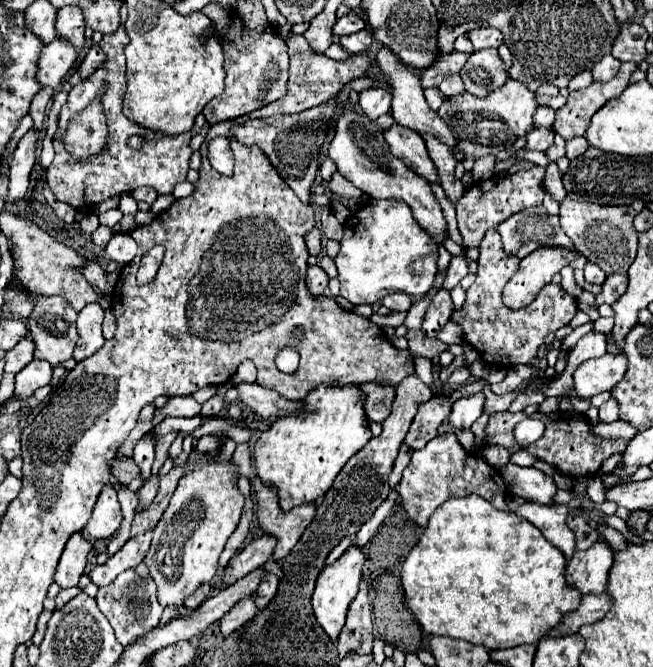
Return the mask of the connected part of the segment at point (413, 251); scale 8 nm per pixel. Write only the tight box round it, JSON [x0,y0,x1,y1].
[334,198,438,306]

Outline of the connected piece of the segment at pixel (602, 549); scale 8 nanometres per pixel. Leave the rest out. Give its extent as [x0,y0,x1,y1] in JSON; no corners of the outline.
[566,542,612,594]

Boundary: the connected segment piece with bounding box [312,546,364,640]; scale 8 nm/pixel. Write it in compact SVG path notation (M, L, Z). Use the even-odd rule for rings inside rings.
M350 546L334 564L330 564L322 570L322 574L316 582L316 588L312 594L312 608L314 608L314 616L316 616L318 624L324 628L324 632L328 634L330 640L336 640L340 630L346 624L348 606L358 594L358 582L362 576L362 566L364 566L364 552L358 546Z

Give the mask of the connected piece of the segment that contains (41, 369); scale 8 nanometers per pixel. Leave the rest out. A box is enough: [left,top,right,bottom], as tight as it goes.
[16,360,52,398]

